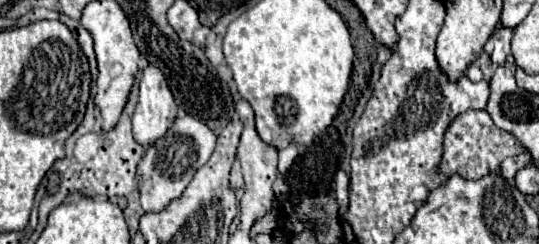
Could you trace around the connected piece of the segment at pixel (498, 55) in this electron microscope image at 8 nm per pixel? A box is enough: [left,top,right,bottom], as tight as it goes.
[492,26,514,64]

